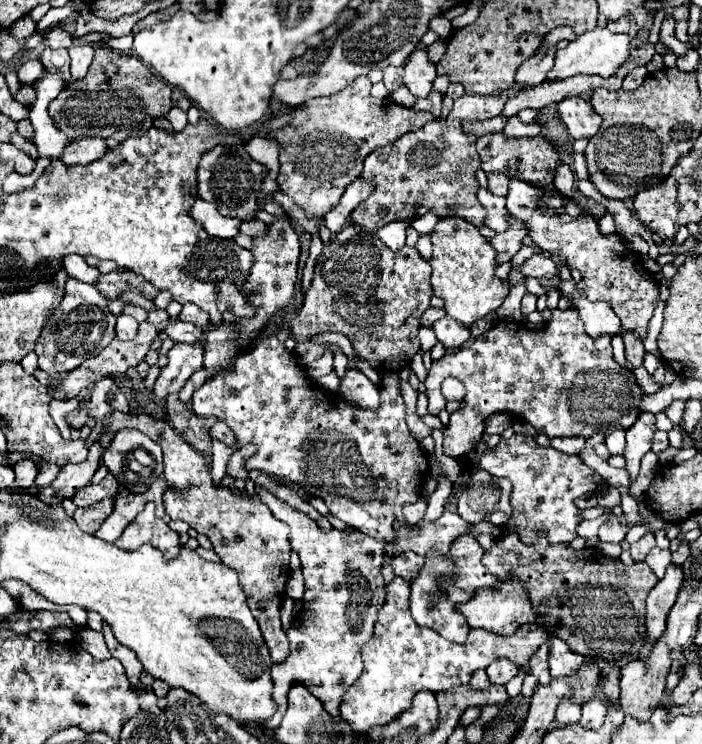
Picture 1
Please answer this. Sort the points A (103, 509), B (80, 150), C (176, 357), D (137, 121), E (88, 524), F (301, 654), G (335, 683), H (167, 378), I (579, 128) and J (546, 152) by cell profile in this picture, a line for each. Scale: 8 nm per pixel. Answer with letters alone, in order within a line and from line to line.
A E
B
C H
D
F G
I
J

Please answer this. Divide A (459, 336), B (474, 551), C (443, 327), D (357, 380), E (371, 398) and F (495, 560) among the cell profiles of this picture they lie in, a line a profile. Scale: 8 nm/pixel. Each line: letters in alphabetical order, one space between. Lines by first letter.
A C
B
D E
F

